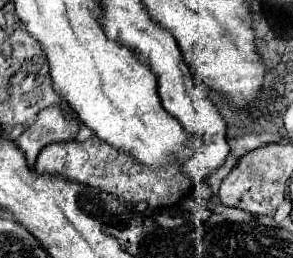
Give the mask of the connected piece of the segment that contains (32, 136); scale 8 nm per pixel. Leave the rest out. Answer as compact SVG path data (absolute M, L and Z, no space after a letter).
M52 105L46 107L42 113L38 113L38 119L22 131L22 135L16 139L18 149L24 151L24 157L28 161L28 167L34 167L38 153L52 143L64 143L74 141L82 121L66 105Z

